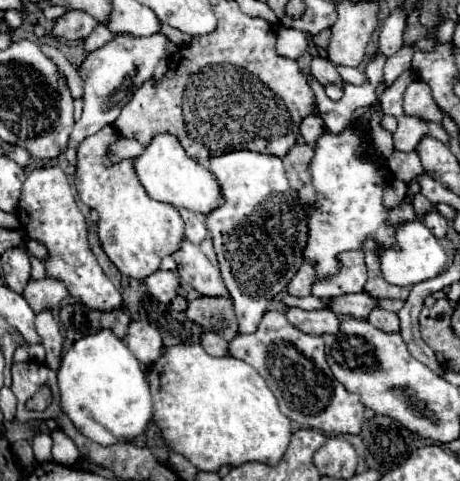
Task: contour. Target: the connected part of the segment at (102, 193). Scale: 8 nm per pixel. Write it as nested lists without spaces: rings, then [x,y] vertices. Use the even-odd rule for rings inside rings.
[[[103,126],[97,134],[85,138],[79,144],[75,188],[79,192],[79,198],[89,208],[95,208],[99,212],[97,234],[109,260],[119,268],[121,274],[143,280],[159,270],[163,256],[173,254],[181,246],[185,226],[175,206],[149,198],[135,174],[135,160],[129,158],[117,164],[107,164],[109,146],[117,142],[117,138],[121,136],[113,126]]]

